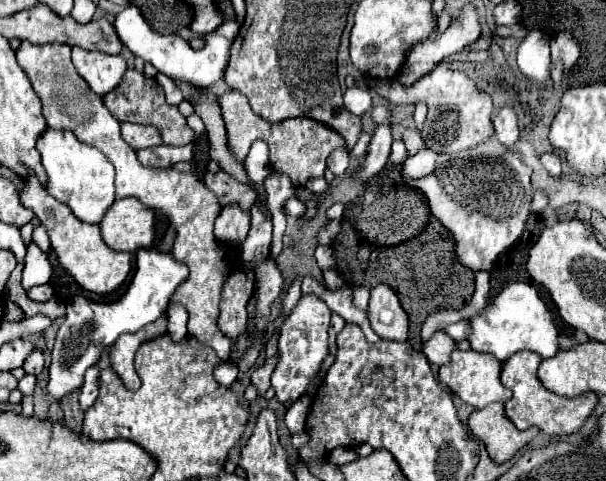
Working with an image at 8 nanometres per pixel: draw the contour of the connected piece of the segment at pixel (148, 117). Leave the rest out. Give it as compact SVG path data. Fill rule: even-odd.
M128 68L128 72L122 78L122 82L112 92L108 92L102 100L104 100L106 108L120 122L138 122L138 124L152 124L152 126L156 126L160 130L160 134L162 134L164 144L186 146L186 144L190 144L190 142L196 140L194 130L186 124L186 118L180 114L178 106L170 106L166 102L162 86L154 78L146 78L136 68Z

